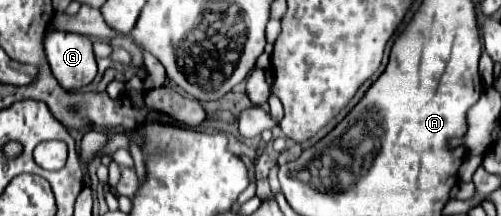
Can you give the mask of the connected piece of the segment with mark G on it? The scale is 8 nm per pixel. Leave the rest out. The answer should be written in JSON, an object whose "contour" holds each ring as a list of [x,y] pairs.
{"contour":[[[51,30],[45,36],[45,54],[57,82],[65,90],[79,90],[97,74],[91,40],[81,34]]]}

